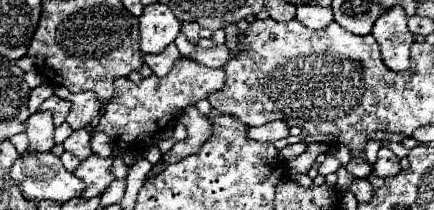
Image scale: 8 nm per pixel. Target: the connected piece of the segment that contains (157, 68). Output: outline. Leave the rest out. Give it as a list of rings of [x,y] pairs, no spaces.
[[[169,44],[161,54],[147,54],[145,56],[145,64],[157,74],[157,76],[167,76],[175,64],[175,60],[179,60],[181,54],[177,50],[175,44]]]

